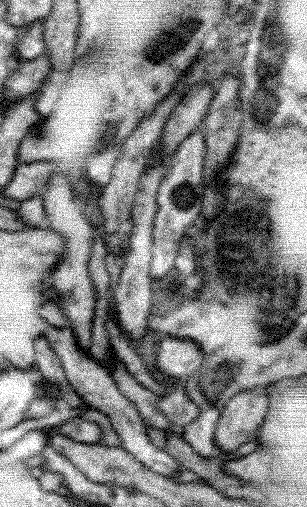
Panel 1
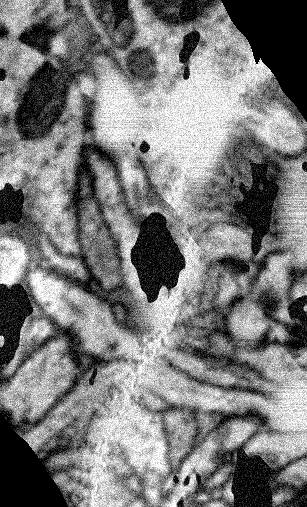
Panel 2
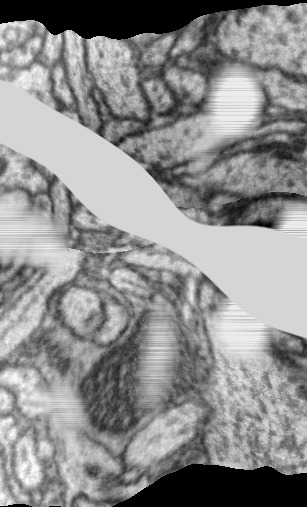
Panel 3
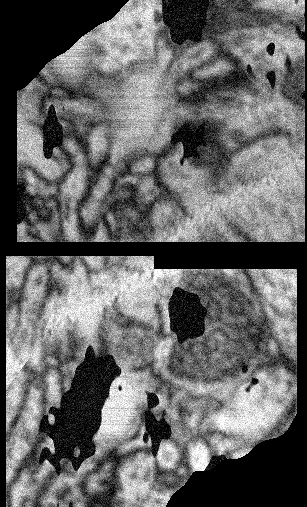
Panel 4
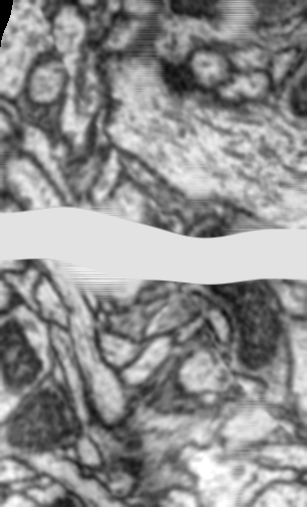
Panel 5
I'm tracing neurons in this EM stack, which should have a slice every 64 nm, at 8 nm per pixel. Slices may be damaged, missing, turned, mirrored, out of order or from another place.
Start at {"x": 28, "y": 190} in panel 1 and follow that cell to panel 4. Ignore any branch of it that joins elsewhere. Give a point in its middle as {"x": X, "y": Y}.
{"x": 82, "y": 112}

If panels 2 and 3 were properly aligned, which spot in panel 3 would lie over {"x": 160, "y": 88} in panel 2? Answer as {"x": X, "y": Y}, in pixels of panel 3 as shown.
{"x": 280, "y": 393}

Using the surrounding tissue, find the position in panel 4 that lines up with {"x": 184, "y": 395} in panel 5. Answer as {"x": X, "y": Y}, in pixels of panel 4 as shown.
{"x": 131, "y": 312}

